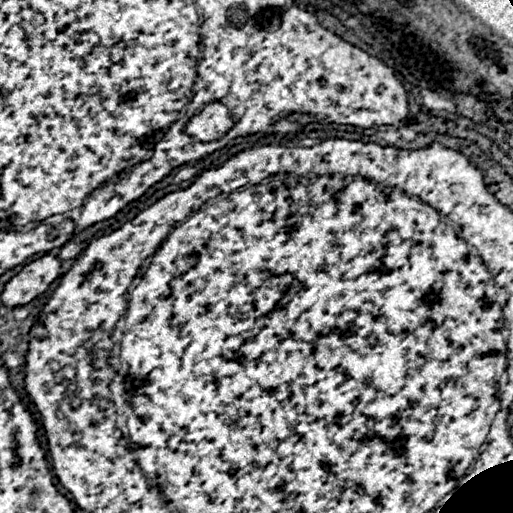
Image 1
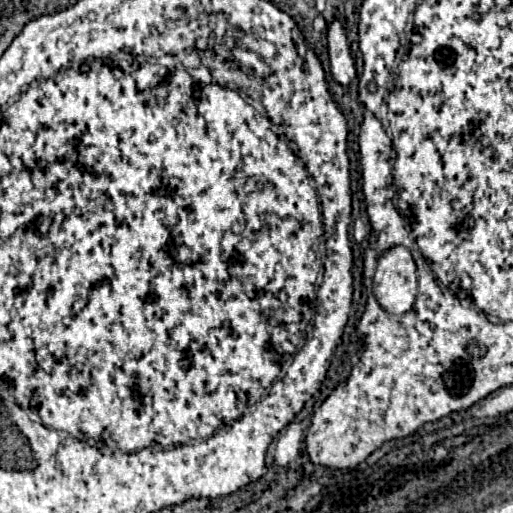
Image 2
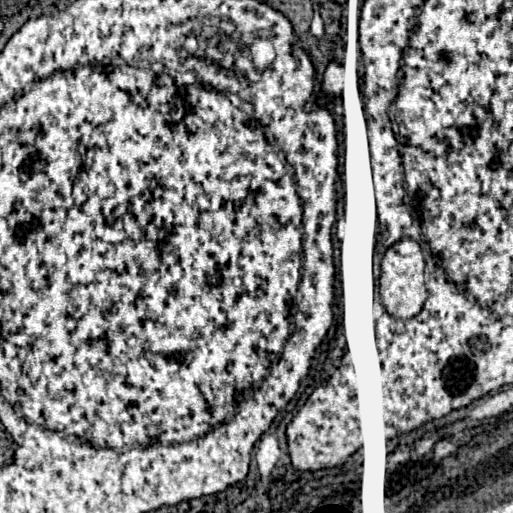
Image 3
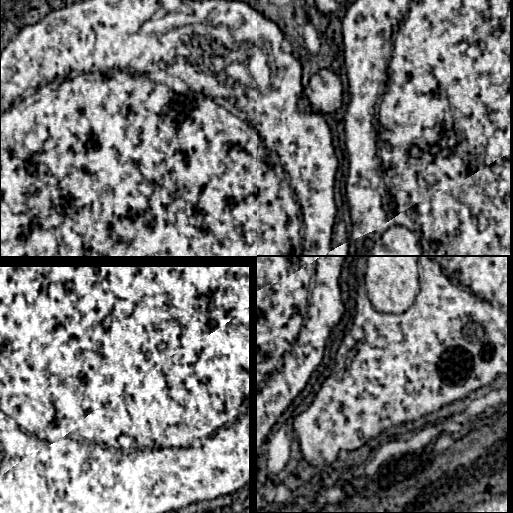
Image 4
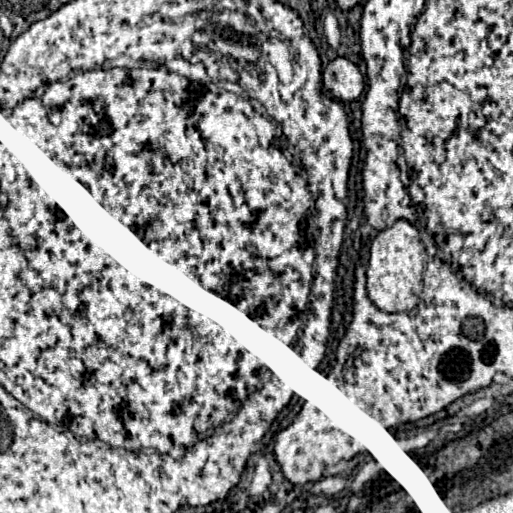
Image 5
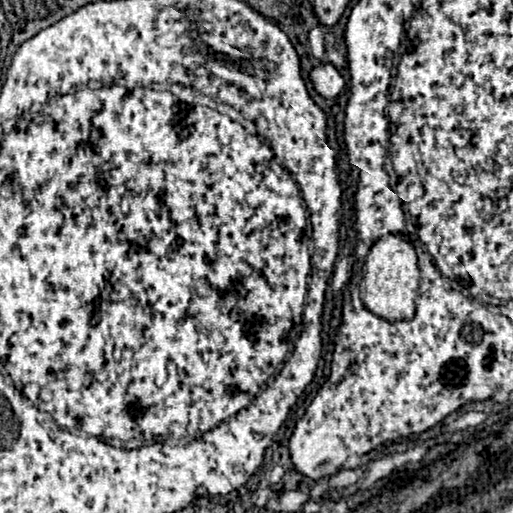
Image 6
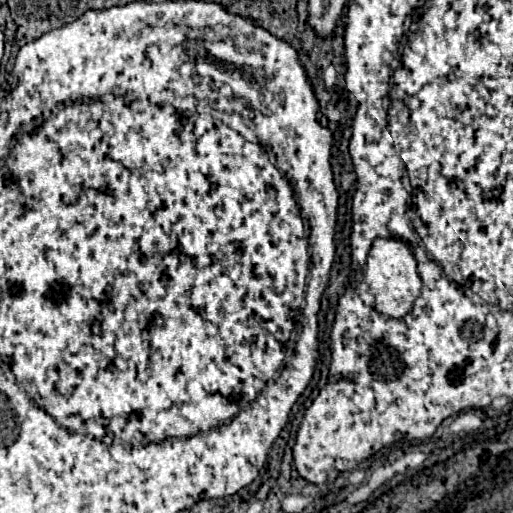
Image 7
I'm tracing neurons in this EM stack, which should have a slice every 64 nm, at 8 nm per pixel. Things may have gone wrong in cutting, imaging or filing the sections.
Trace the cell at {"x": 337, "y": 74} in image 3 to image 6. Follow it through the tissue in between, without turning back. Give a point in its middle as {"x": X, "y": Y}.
{"x": 329, "y": 83}

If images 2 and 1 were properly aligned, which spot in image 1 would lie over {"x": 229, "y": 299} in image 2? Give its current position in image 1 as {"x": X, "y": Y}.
{"x": 307, "y": 260}

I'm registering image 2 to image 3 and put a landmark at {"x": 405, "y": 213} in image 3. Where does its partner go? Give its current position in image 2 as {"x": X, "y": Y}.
{"x": 394, "y": 214}

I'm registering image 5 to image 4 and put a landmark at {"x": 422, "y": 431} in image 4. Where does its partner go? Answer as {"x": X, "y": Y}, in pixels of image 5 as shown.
{"x": 427, "y": 431}

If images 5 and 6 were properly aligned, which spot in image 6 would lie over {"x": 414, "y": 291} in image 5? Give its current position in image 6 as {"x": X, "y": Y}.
{"x": 413, "y": 303}

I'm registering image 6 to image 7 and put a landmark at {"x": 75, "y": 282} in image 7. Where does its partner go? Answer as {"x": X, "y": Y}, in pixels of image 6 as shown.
{"x": 72, "y": 278}

